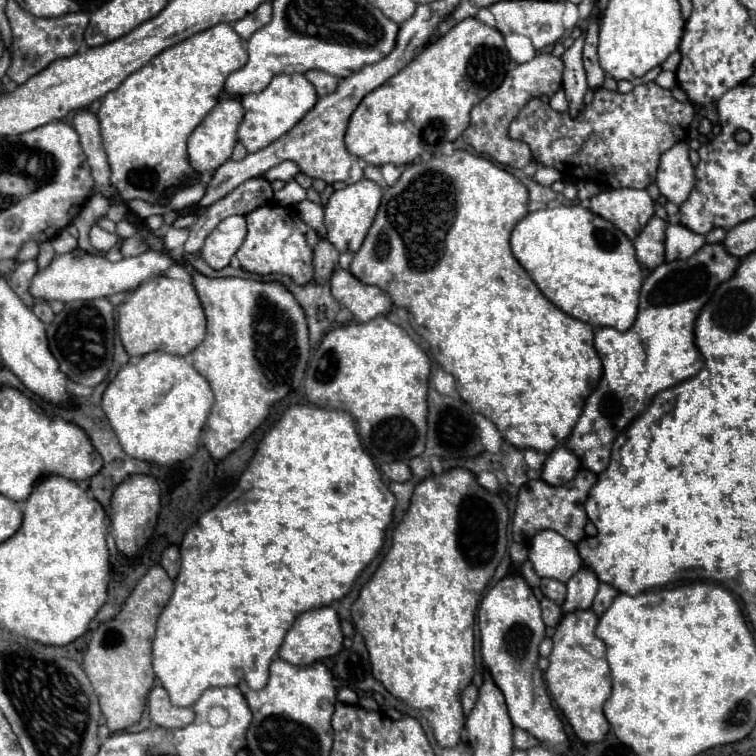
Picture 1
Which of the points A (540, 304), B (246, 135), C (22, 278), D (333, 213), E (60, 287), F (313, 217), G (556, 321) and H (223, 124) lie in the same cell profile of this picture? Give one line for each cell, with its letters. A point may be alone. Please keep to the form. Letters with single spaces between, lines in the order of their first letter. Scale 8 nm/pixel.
A G
B
C
D
E
F
H

